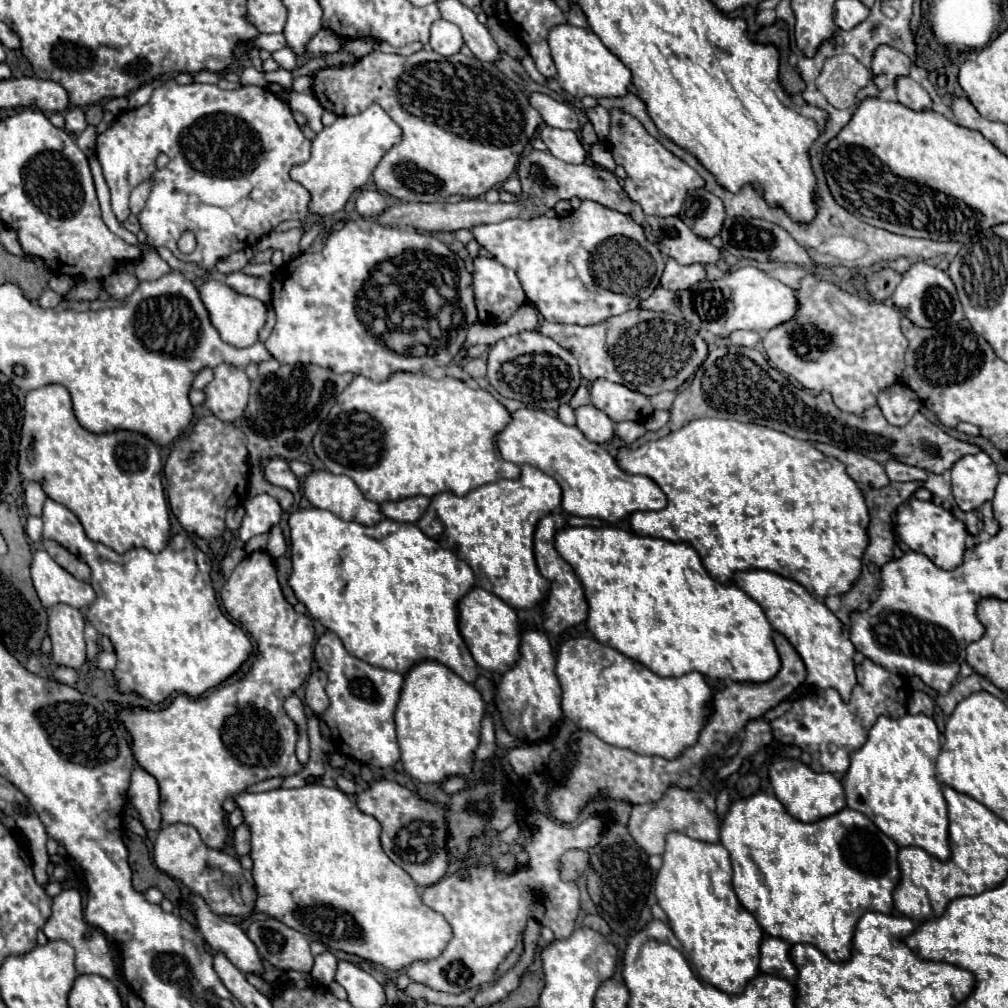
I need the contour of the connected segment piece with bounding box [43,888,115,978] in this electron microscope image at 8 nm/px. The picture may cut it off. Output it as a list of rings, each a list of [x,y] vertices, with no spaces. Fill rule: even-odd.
[[[65,888],[61,890],[59,896],[53,898],[53,906],[51,906],[51,916],[47,918],[43,932],[49,940],[65,940],[73,946],[75,950],[75,970],[79,974],[99,974],[105,978],[113,978],[115,976],[115,966],[111,960],[111,952],[109,952],[109,942],[105,938],[105,934],[101,930],[95,930],[93,926],[89,928],[89,924],[83,918],[83,902],[81,902],[81,894],[77,892],[77,888]]]

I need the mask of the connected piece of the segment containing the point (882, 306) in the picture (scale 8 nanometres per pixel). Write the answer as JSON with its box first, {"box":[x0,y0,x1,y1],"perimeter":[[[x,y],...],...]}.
{"box":[763,274,909,416],"perimeter":[[[813,274],[801,278],[799,288],[795,290],[795,296],[797,296],[797,312],[793,314],[793,318],[771,328],[763,336],[763,348],[769,360],[781,372],[787,372],[789,376],[793,376],[807,390],[813,390],[815,394],[829,392],[839,410],[855,416],[863,416],[867,408],[877,406],[879,392],[899,382],[903,374],[905,350],[909,342],[905,340],[899,328],[901,312],[885,302],[867,300],[867,298],[849,294],[837,288],[833,282],[821,280]]]}

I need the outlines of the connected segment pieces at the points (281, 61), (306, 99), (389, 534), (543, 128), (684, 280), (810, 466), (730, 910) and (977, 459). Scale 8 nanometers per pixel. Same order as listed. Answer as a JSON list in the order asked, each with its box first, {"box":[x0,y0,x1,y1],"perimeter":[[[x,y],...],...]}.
[{"box":[273,48,295,70],"perimeter":[[[289,48],[275,52],[275,54],[273,54],[273,58],[275,58],[275,60],[277,60],[277,64],[279,64],[279,66],[283,66],[285,70],[293,70],[293,68],[295,68],[295,54],[293,54]]]},{"box":[289,92,323,132],"perimeter":[[[291,92],[291,98],[289,98],[289,106],[299,110],[305,118],[309,118],[309,126],[313,132],[319,132],[323,128],[321,124],[321,114],[323,114],[323,108],[321,104],[311,96],[311,94],[299,94],[299,92]]]},{"box":[289,508,477,682],"perimeter":[[[299,508],[289,516],[289,530],[289,554],[293,564],[289,586],[297,600],[305,604],[311,618],[335,632],[349,654],[367,664],[401,674],[419,660],[435,660],[449,666],[465,682],[475,682],[477,664],[457,628],[457,602],[475,584],[469,564],[457,558],[451,550],[443,550],[433,538],[425,536],[417,524],[395,522],[389,518],[383,518],[373,526],[363,526],[357,522],[345,522],[327,510]]]},{"box":[539,124,587,164],"perimeter":[[[547,124],[539,126],[539,138],[547,144],[547,150],[569,164],[581,164],[585,162],[587,152],[583,150],[577,134],[573,130],[559,130]]]},{"box":[661,258,705,292],"perimeter":[[[667,258],[665,270],[661,276],[661,286],[671,292],[677,292],[681,288],[689,288],[689,284],[695,284],[697,280],[703,280],[703,278],[705,278],[705,270],[701,264],[681,266],[673,258]]]},{"box":[615,418,869,600],"perimeter":[[[699,418],[657,442],[645,442],[635,450],[623,446],[615,460],[627,474],[649,476],[667,496],[663,510],[637,511],[630,516],[633,532],[691,544],[709,576],[721,584],[729,584],[737,570],[757,568],[791,578],[813,598],[823,600],[831,594],[845,594],[861,574],[861,552],[869,542],[865,536],[869,514],[863,494],[837,458],[825,456],[805,440],[793,440],[761,424]]]},{"box":[655,832,763,994],"perimeter":[[[669,832],[667,834],[667,844],[663,852],[663,866],[657,872],[655,878],[655,896],[663,912],[667,914],[669,926],[675,932],[677,940],[683,945],[683,952],[697,970],[699,978],[727,994],[741,994],[745,990],[745,984],[757,976],[757,960],[759,960],[759,944],[763,940],[763,930],[757,924],[757,920],[747,912],[731,886],[731,862],[729,862],[729,852],[719,844],[711,842],[701,842],[693,840],[683,832]]]},{"box":[951,452,999,510],"perimeter":[[[985,452],[963,456],[951,468],[951,490],[961,510],[977,510],[993,500],[999,472]]]}]

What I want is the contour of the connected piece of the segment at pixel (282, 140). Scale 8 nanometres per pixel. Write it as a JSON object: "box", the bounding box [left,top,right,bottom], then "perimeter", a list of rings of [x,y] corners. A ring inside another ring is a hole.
{"box":[95,78,311,270],"perimeter":[[[169,78],[163,86],[155,88],[151,100],[137,108],[119,114],[111,126],[97,134],[95,152],[103,168],[105,182],[111,190],[111,208],[119,222],[129,216],[129,194],[145,178],[153,178],[155,186],[149,194],[147,206],[137,214],[141,230],[147,234],[151,246],[169,248],[179,260],[197,264],[203,270],[213,270],[215,262],[227,258],[243,246],[255,246],[257,240],[271,232],[283,220],[305,220],[309,194],[301,184],[289,178],[293,164],[309,160],[311,142],[303,136],[293,120],[287,102],[279,100],[273,92],[261,86],[241,86],[237,90],[221,90],[215,84],[177,84]],[[165,152],[171,162],[167,168],[157,170],[155,158]],[[191,230],[197,238],[197,248],[191,256],[177,250],[177,240],[183,232]]]}

